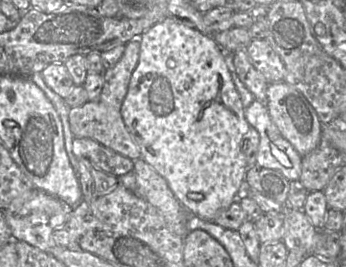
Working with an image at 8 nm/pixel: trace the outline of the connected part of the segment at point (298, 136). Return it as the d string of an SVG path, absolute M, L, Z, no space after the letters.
M285 81L269 84L266 106L281 135L302 157L317 148L321 141L323 124L315 109L298 89Z

